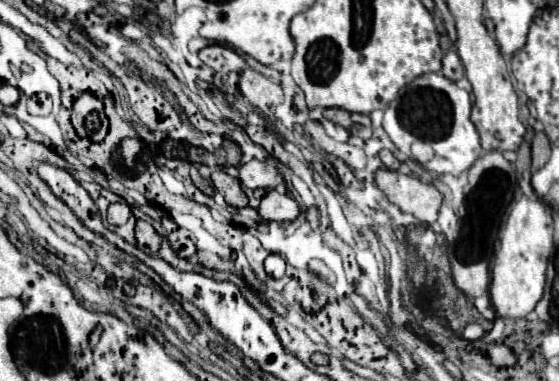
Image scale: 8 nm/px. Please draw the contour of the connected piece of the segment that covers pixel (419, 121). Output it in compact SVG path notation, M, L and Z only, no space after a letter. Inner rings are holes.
M425 73L405 85L399 95L389 103L383 117L383 129L395 147L405 153L409 159L413 141L421 139L433 147L433 159L423 163L423 169L437 175L461 175L467 171L475 159L481 155L479 133L469 119L471 97L467 91L459 89L453 81L449 81L443 73Z

